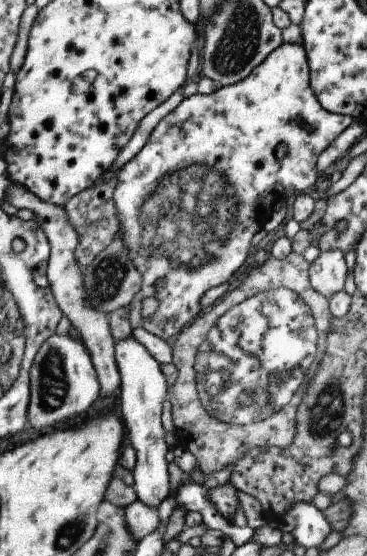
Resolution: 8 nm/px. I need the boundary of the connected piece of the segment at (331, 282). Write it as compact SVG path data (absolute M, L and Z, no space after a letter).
M327 250L310 264L310 280L317 292L331 299L344 291L347 280L347 260L343 250Z

